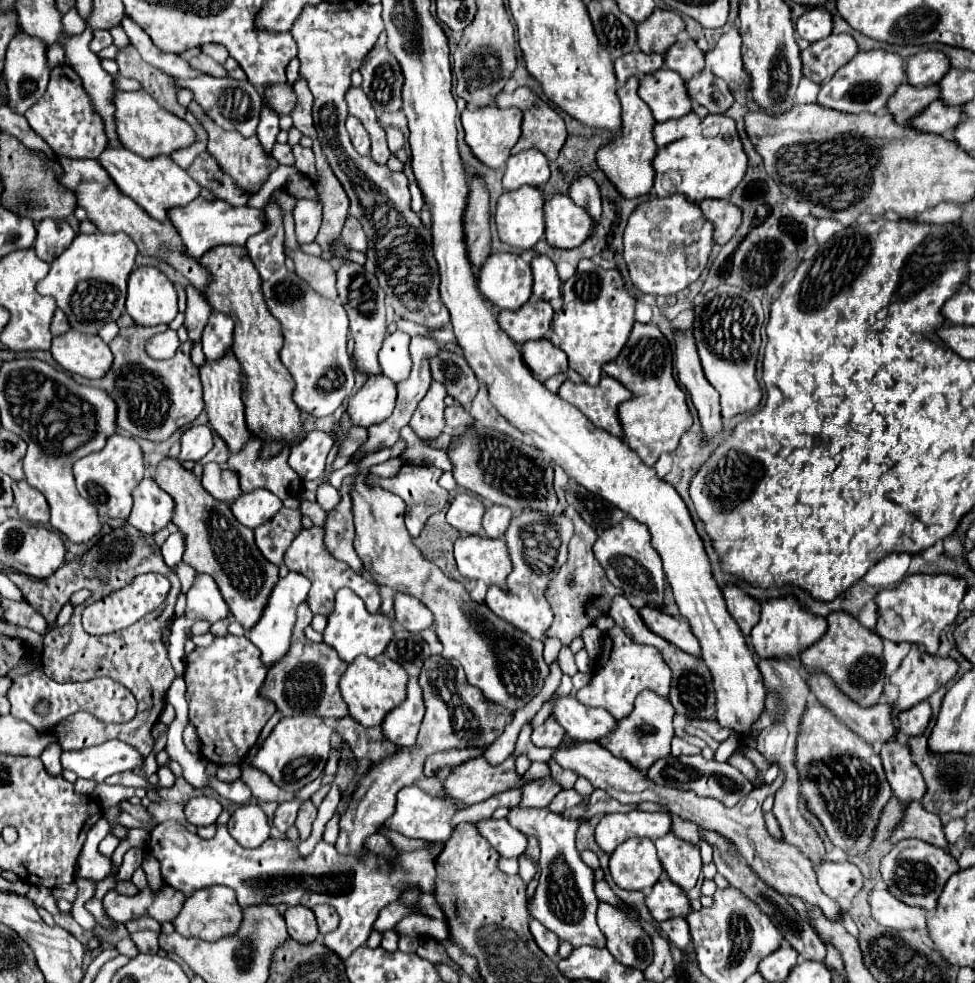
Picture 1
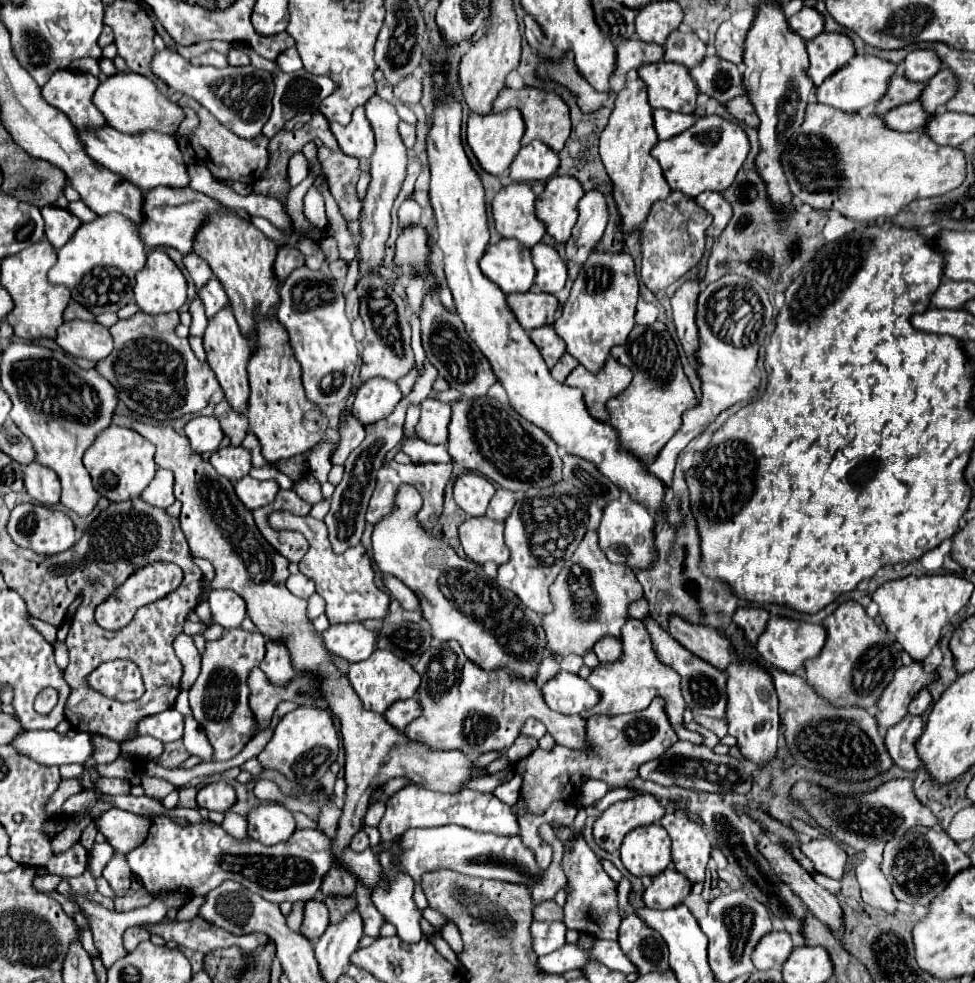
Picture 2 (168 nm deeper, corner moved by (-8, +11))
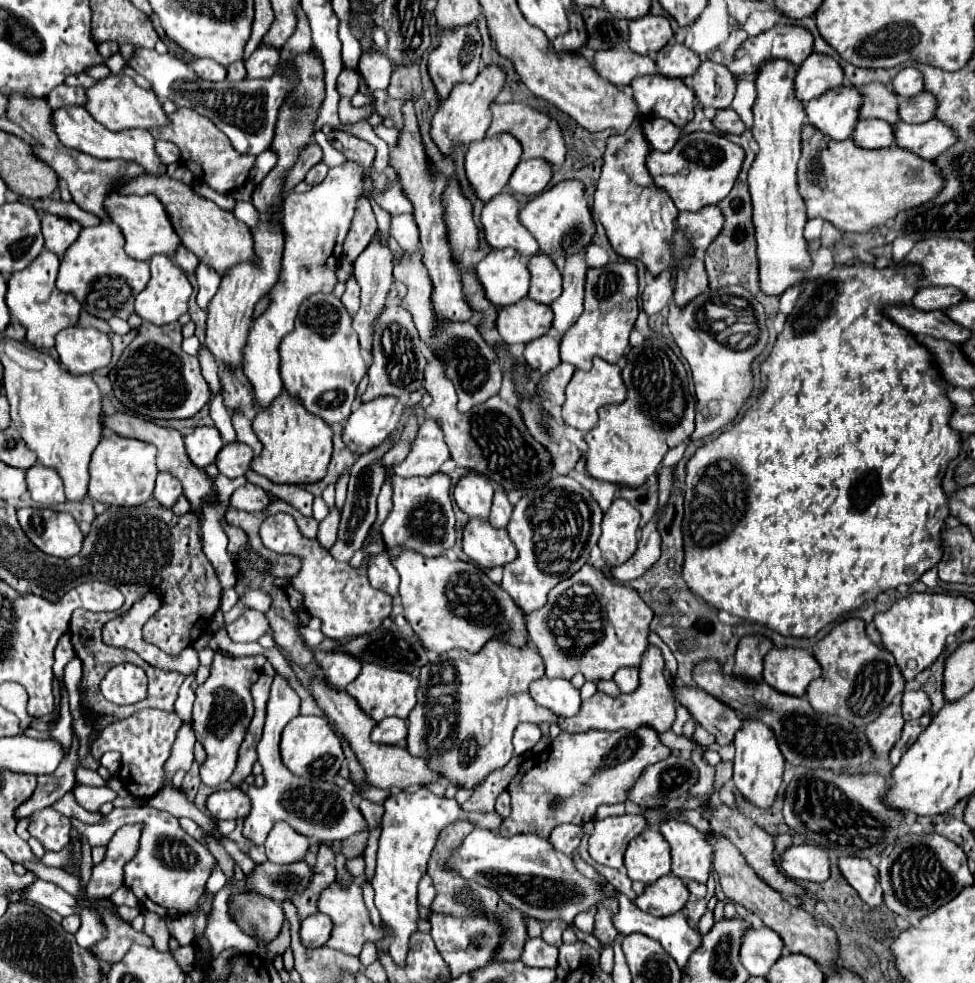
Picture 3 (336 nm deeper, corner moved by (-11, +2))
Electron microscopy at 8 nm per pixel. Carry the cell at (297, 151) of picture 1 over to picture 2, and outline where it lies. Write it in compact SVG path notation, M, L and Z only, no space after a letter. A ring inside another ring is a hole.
M323 146L319 148L319 162L323 166L323 174L329 180L331 194L339 206L341 216L347 222L357 220L361 212L361 200L357 196L357 180L361 174L359 160Z

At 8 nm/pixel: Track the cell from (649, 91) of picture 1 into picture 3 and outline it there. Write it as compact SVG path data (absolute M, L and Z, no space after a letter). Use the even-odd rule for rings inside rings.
M644 75L632 81L634 99L640 113L648 119L664 117L678 127L694 119L694 93L682 79L664 75Z

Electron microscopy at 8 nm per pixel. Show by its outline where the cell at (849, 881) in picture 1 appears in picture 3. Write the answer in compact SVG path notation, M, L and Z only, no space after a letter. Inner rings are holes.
M792 845L782 855L782 869L792 879L806 879L806 881L826 881L830 877L830 859L824 849L818 845Z

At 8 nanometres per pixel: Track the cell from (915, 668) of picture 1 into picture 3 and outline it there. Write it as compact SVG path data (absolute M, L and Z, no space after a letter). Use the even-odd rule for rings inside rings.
M892 703L882 713L878 715L876 721L866 725L866 737L874 749L874 753L888 753L894 743L900 739L902 733L902 713L900 713L900 703Z

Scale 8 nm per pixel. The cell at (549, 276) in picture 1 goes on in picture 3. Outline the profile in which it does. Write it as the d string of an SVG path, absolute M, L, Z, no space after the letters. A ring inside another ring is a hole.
M544 253L534 255L528 261L528 269L532 275L528 297L532 297L538 303L544 303L544 305L550 305L556 297L560 297L562 275L548 255L544 255Z

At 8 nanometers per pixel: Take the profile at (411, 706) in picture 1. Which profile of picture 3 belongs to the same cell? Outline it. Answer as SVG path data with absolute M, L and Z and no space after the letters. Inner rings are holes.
M388 717L380 721L372 731L372 741L382 741L388 745L396 745L406 737L406 721L398 717Z

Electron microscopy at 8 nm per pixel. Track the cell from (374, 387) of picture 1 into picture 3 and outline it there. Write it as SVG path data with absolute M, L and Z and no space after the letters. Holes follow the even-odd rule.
M378 397L376 401L362 403L356 411L352 411L350 419L344 425L344 435L342 435L344 443L350 447L350 451L354 451L358 455L368 453L370 449L378 447L392 431L396 431L402 411L404 411L404 405L400 403L398 397Z

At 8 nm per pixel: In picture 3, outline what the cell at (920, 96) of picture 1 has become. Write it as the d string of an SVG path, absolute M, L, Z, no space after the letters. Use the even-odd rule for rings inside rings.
M870 83L860 87L862 95L864 95L864 103L860 109L860 117L864 119L884 119L890 123L896 123L896 105L898 105L898 97L896 93L892 93L890 87L882 85L882 83Z

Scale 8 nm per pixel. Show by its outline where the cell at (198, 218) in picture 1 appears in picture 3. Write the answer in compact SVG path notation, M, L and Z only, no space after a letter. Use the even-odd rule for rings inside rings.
M112 193L106 199L106 211L110 215L110 221L120 225L124 239L126 239L126 253L132 259L148 261L152 255L168 255L176 253L176 249L182 245L180 237L176 235L172 221L164 209L164 205L158 201L156 195L118 195Z

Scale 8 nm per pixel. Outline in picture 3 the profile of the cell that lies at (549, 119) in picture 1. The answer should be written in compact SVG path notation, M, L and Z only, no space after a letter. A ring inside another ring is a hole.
M494 103L492 105L492 125L488 129L488 137L498 133L512 133L524 147L522 159L534 159L542 157L550 161L554 167L560 167L566 157L566 145L564 145L564 133L558 125L558 121L550 119L546 113L540 113L524 103Z

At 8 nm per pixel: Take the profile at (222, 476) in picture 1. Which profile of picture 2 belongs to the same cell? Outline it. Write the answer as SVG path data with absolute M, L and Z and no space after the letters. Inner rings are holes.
M225 446L215 450L209 462L221 476L237 482L251 470L251 452L243 446Z

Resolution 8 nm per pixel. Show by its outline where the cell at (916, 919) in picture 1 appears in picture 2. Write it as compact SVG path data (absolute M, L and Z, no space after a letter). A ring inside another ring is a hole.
M863 858L855 868L859 886L861 886L861 898L875 908L881 908L885 912L895 912L897 900L893 900L893 892L889 888L889 882L885 880L881 868L869 860Z

